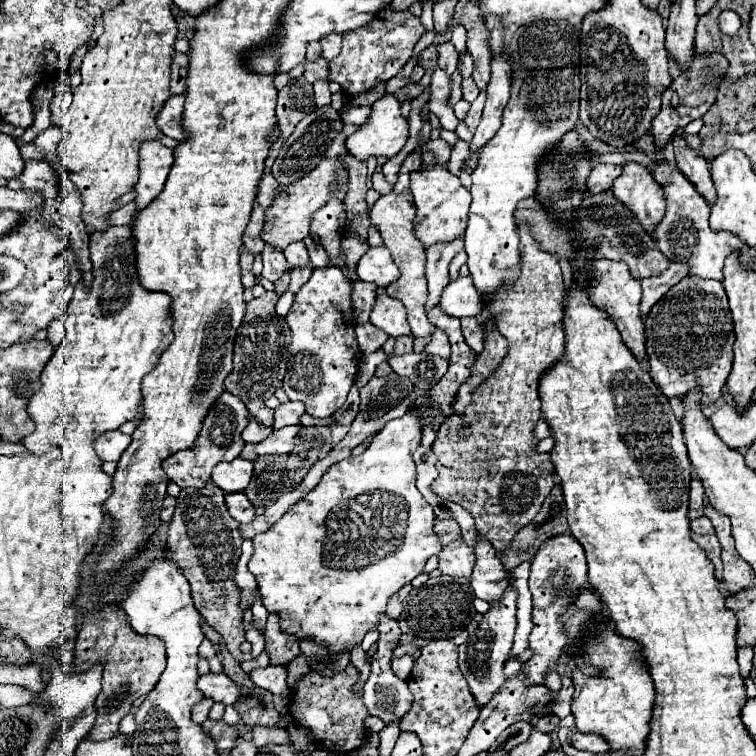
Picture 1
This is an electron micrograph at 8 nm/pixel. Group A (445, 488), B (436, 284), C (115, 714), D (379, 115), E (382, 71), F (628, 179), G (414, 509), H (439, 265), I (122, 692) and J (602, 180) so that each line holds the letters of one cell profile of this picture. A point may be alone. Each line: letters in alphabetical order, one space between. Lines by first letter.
A
B H
C I
D
E
F
G
J

